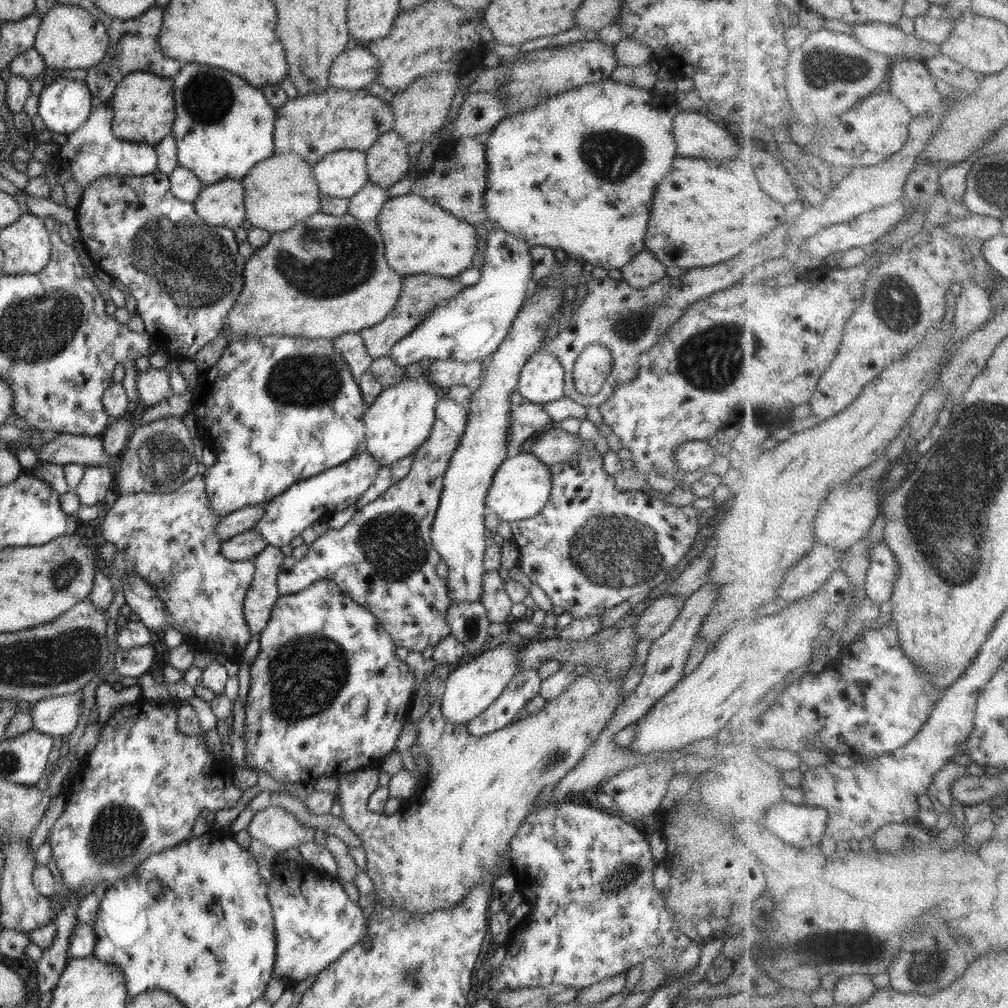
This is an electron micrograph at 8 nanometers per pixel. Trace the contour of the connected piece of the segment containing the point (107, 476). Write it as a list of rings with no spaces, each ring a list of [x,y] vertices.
[[[88,466],[84,476],[73,491],[84,507],[95,506],[109,498],[115,483],[114,469],[107,466]]]

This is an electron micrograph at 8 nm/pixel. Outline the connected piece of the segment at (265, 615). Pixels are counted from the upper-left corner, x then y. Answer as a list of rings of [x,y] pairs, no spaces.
[[[272,545],[266,546],[266,548],[253,559],[255,573],[251,586],[248,588],[248,592],[246,592],[243,608],[244,620],[251,634],[259,634],[259,632],[264,630],[264,627],[269,621],[272,609],[274,609],[278,598],[281,596],[277,590],[277,576],[284,560],[285,556],[282,551],[280,551],[280,548],[276,548]]]

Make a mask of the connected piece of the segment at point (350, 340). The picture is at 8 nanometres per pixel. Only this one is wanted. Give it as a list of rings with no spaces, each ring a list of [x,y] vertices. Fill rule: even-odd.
[[[348,333],[331,339],[334,350],[340,353],[340,356],[349,366],[354,380],[358,384],[360,377],[368,372],[373,358],[367,354],[364,341],[358,333]]]

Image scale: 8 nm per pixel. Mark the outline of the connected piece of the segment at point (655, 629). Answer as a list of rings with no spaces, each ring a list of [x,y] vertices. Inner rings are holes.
[[[664,594],[657,600],[649,601],[649,606],[642,611],[635,626],[635,633],[640,639],[657,639],[672,626],[683,608],[683,602]]]

